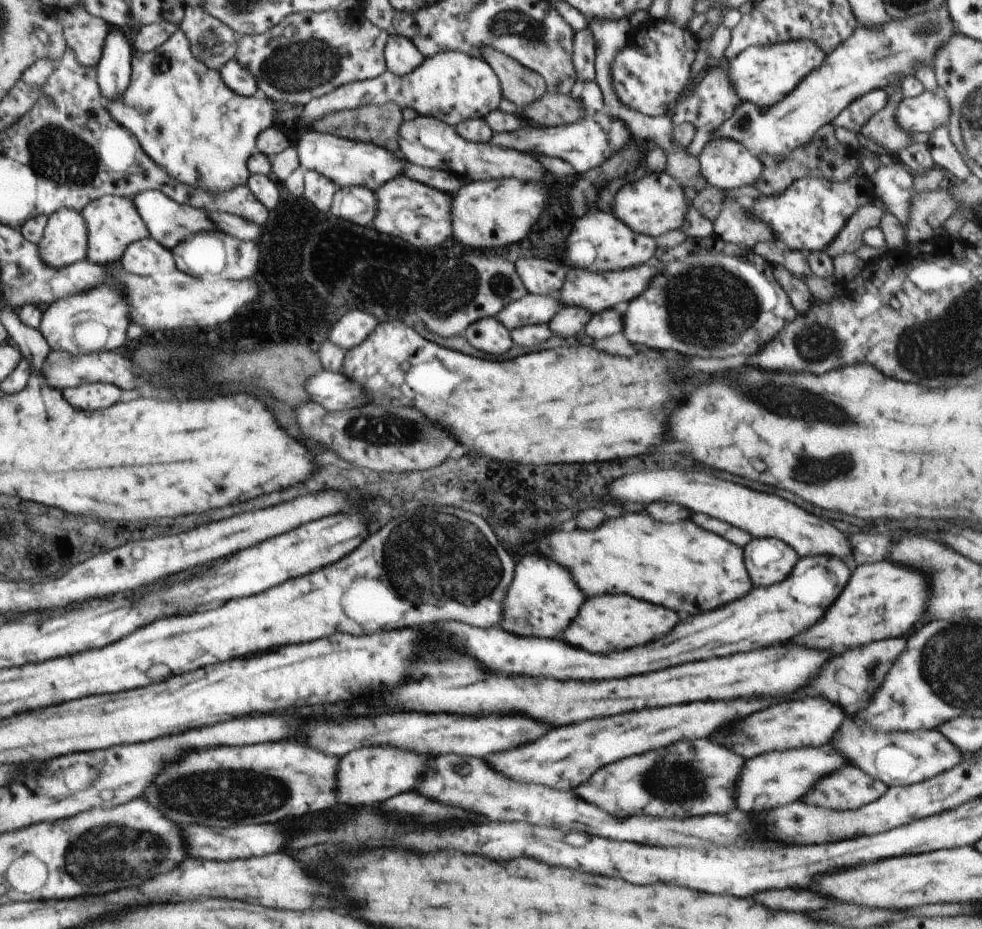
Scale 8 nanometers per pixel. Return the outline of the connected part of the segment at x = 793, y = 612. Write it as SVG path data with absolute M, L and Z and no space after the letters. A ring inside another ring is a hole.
M810 556L799 557L800 560L794 566L794 570L790 572L790 576L780 582L769 587L752 587L752 590L742 596L740 600L734 600L730 604L724 604L722 608L716 608L712 612L702 612L698 616L690 616L686 620L682 620L672 632L668 632L668 636L662 636L650 644L644 644L640 648L630 648L624 652L610 652L606 654L588 654L584 650L574 650L572 646L564 644L562 640L546 640L546 638L520 638L514 634L504 632L502 628L494 626L488 630L482 628L472 628L468 624L460 624L460 622L446 622L442 624L438 630L442 634L452 636L452 640L460 646L466 648L468 654L472 654L474 658L478 658L486 668L494 670L494 672L502 672L506 676L514 676L524 672L524 676L550 676L550 678L558 678L558 680L606 680L606 678L626 678L632 674L648 674L654 670L662 670L668 666L678 666L684 662L694 662L694 660L704 660L704 658L716 658L716 656L730 656L736 652L748 652L750 648L766 648L766 646L774 646L774 644L782 644L788 638L796 636L798 632L810 628L810 624L814 624L816 620L820 620L824 616L824 612L830 608L830 604L840 596L840 592L844 590L844 586L848 584L850 578L850 568L834 556Z

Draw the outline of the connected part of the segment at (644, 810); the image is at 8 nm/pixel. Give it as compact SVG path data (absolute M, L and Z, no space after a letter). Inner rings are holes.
M708 738L684 742L608 764L594 772L588 782L576 786L574 794L590 804L598 804L598 808L612 816L646 814L682 818L730 812L734 808L734 786L744 760Z

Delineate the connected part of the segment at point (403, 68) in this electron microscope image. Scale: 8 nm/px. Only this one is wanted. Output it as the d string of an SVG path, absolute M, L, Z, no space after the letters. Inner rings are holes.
M389 32L385 46L385 59L387 70L401 77L418 68L425 61L425 56L412 44L411 40Z

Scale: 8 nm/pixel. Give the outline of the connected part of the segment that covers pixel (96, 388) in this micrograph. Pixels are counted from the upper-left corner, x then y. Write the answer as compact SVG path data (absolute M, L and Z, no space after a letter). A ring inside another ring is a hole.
M110 383L81 384L77 387L66 387L64 389L65 399L74 408L83 411L100 411L120 400L120 388Z

